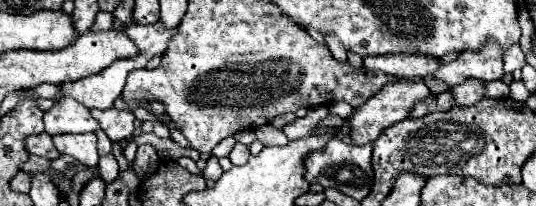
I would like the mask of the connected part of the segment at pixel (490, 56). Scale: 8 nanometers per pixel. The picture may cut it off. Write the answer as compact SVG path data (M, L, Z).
M488 42L478 52L464 52L456 60L442 64L434 74L432 80L444 82L448 88L458 86L466 80L478 80L478 82L492 82L500 80L504 76L502 70L502 50L496 42Z

